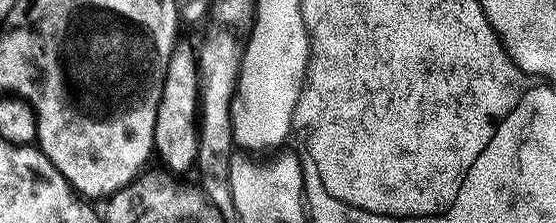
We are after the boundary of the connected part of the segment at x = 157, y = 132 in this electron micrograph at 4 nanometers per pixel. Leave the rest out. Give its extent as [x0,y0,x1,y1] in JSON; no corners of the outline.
[154,40,202,175]

